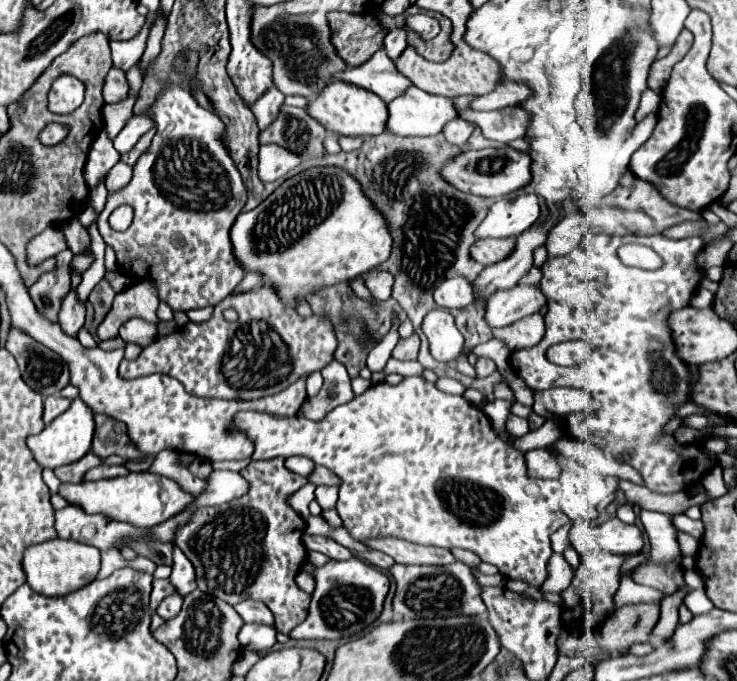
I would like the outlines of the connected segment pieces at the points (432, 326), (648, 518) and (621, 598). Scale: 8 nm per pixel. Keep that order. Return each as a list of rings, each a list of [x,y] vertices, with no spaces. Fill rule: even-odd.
[[[432,310],[422,322],[422,332],[428,338],[430,354],[438,362],[450,362],[460,356],[460,350],[464,348],[464,340],[450,312]]]
[[[642,510],[640,520],[646,526],[646,534],[650,538],[650,558],[648,558],[648,562],[676,560],[676,554],[680,554],[680,546],[676,542],[678,530],[672,522],[672,516],[662,514],[662,512]]]
[[[626,574],[622,578],[622,582],[620,582],[620,588],[618,588],[616,596],[614,596],[614,610],[622,608],[626,604],[642,604],[642,602],[644,604],[659,604],[663,597],[663,593],[655,588],[653,588],[652,594],[652,590],[648,590],[647,587],[634,584],[630,574]]]

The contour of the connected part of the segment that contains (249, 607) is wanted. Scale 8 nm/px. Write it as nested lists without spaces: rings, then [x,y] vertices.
[[[242,600],[234,608],[245,623],[270,624],[270,626],[274,624],[272,612],[266,608],[266,604],[258,602],[258,600]]]

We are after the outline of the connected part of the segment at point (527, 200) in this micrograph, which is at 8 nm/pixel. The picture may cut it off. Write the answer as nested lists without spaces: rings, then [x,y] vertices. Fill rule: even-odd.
[[[522,194],[516,198],[502,198],[492,204],[484,222],[474,230],[476,240],[482,238],[518,238],[540,216],[540,198],[536,194]]]

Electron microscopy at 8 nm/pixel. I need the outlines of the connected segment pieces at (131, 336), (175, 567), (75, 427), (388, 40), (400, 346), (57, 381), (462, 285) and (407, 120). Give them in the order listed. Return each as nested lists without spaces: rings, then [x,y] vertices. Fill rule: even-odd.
[[[130,318],[120,326],[120,338],[126,342],[136,342],[144,348],[144,344],[148,344],[150,340],[154,340],[156,336],[156,326],[142,320],[142,318]]]
[[[174,548],[174,562],[172,562],[172,574],[170,574],[170,584],[176,588],[176,594],[182,598],[188,596],[196,588],[196,578],[194,578],[194,568],[186,556],[182,556],[180,548]]]
[[[76,398],[72,400],[70,408],[64,414],[60,414],[52,424],[48,424],[40,434],[30,436],[28,446],[34,452],[34,458],[38,460],[40,466],[58,468],[86,456],[92,444],[92,436],[94,436],[94,412],[80,398]]]
[[[401,28],[389,32],[383,41],[384,50],[394,62],[397,60],[397,54],[403,52],[407,46],[407,31],[403,31]]]
[[[412,334],[410,338],[400,338],[396,348],[392,350],[392,358],[396,358],[396,360],[416,360],[418,348],[420,348],[420,338],[416,334]]]
[[[12,328],[6,342],[6,350],[12,352],[18,360],[24,382],[38,394],[52,396],[68,384],[66,364],[62,364],[62,360],[58,360],[54,352],[42,348],[42,344],[30,340],[30,336],[26,336],[24,332]]]
[[[450,278],[434,290],[434,300],[440,308],[466,308],[470,300],[470,282],[466,278]]]
[[[410,86],[388,104],[388,130],[398,136],[434,136],[458,116],[454,100]]]

